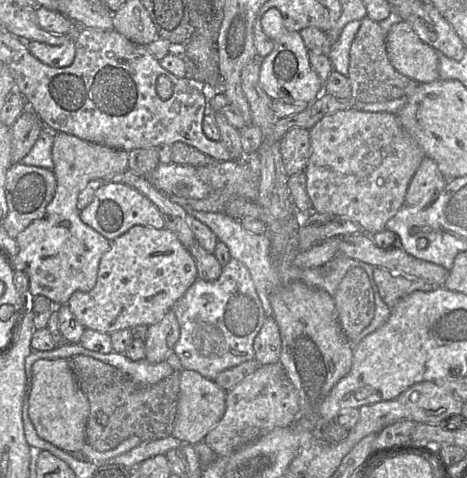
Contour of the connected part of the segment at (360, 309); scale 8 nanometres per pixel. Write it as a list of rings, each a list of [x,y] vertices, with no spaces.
[[[360,267],[350,269],[333,297],[340,325],[349,339],[360,334],[372,321],[375,300],[369,277]]]

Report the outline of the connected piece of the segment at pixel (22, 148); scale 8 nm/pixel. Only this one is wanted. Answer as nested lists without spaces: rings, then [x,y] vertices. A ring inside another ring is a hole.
[[[31,109],[24,110],[11,128],[11,160],[20,162],[31,150],[39,135],[44,130],[44,124]]]

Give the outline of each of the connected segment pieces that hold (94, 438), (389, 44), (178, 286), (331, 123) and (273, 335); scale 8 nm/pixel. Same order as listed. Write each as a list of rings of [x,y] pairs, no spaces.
[[[75,355],[65,359],[89,402],[85,437],[86,443],[95,450],[99,452],[111,450],[131,436],[137,436],[142,441],[152,441],[172,435],[179,396],[179,371],[173,371],[171,375],[153,385],[144,386],[136,383],[128,374],[118,368],[90,356]]]
[[[406,21],[387,32],[386,48],[392,66],[400,74],[419,84],[439,79],[438,51],[424,43]]]
[[[135,225],[110,242],[109,250],[100,260],[94,288],[87,292],[75,291],[67,303],[72,314],[85,329],[111,334],[137,325],[156,324],[198,279],[197,266],[189,250],[165,227],[156,229],[152,226]]]
[[[355,107],[324,116],[310,130],[311,156],[305,168],[306,191],[313,212],[349,218],[376,233],[405,205],[408,186],[426,156],[416,140],[401,126],[397,115],[364,112]]]
[[[267,316],[254,338],[254,359],[259,365],[273,364],[280,361],[282,349],[279,327],[273,316]]]

